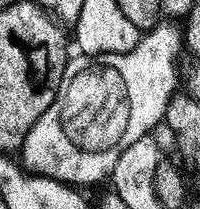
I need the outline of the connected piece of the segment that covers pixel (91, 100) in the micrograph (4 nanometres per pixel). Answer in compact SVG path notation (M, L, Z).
M161 22L153 27L153 29L145 31L137 42L136 48L128 51L127 53L106 53L106 54L94 54L83 55L76 54L67 59L64 74L60 80L60 87L56 92L56 99L52 100L52 104L48 106L46 112L40 119L36 120L36 124L32 126L32 130L28 132L28 136L25 137L24 144L20 151L20 164L27 173L37 177L56 179L57 182L63 182L66 185L73 186L88 186L94 184L103 179L105 181L110 174L114 171L116 162L120 158L121 152L127 148L128 144L134 144L136 140L145 137L157 123L160 124L164 120L164 114L167 110L167 106L172 96L177 91L180 84L180 70L176 60L179 52L182 52L182 45L184 38L181 29L172 22Z

